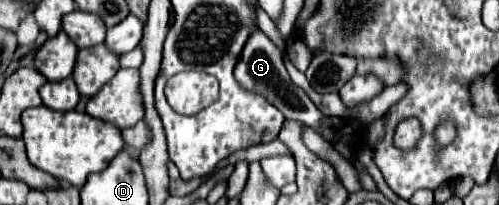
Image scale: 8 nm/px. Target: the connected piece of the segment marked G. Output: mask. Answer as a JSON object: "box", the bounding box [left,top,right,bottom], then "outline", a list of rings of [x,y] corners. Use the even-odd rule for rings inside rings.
{"box":[233,31,323,127],"outline":[[[255,31],[247,45],[243,47],[241,55],[239,55],[239,61],[233,69],[233,75],[237,79],[237,83],[241,87],[245,87],[245,91],[253,91],[265,99],[269,99],[269,103],[273,103],[287,119],[297,119],[297,121],[303,121],[305,125],[309,127],[319,127],[321,119],[323,119],[323,113],[313,105],[313,101],[305,95],[303,89],[299,89],[297,85],[293,85],[293,81],[289,79],[289,73],[283,65],[283,59],[281,59],[281,51],[269,41],[269,37],[263,33],[263,31]]]}

